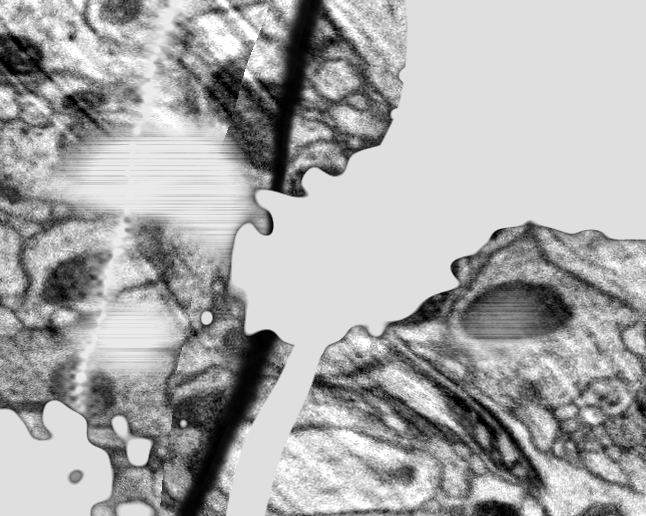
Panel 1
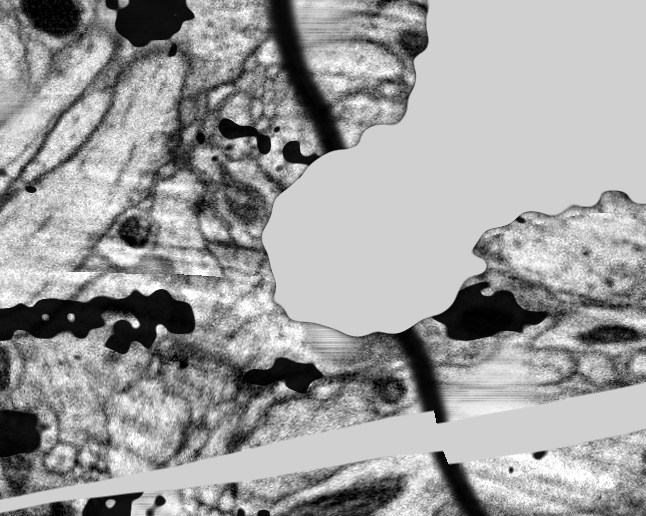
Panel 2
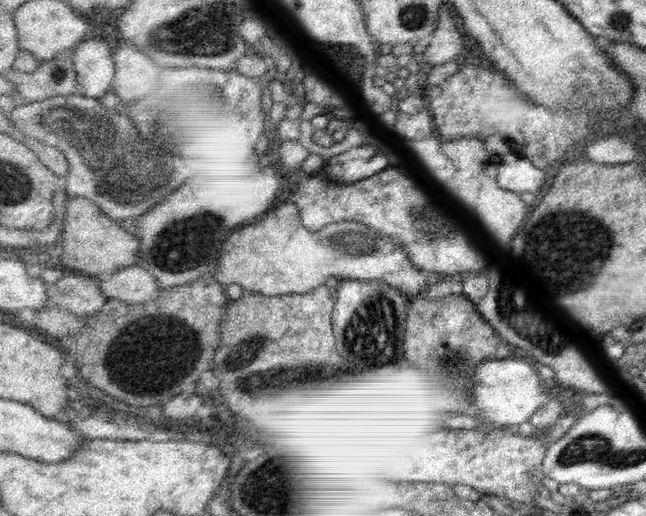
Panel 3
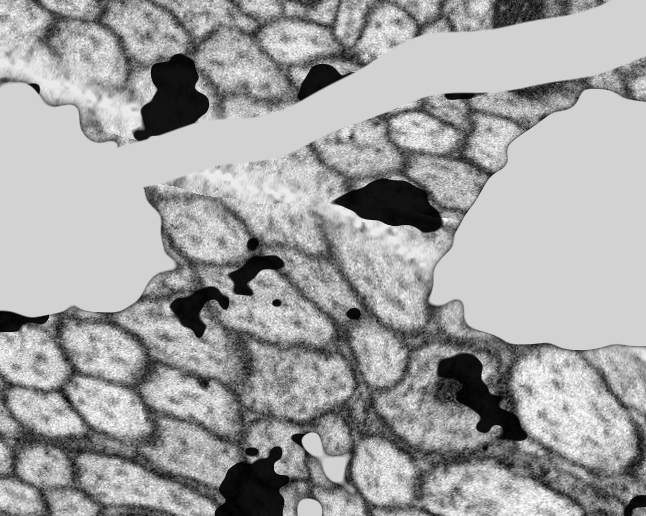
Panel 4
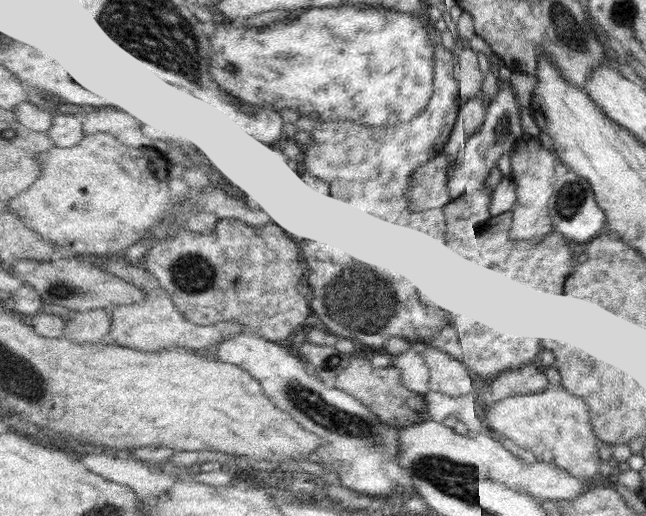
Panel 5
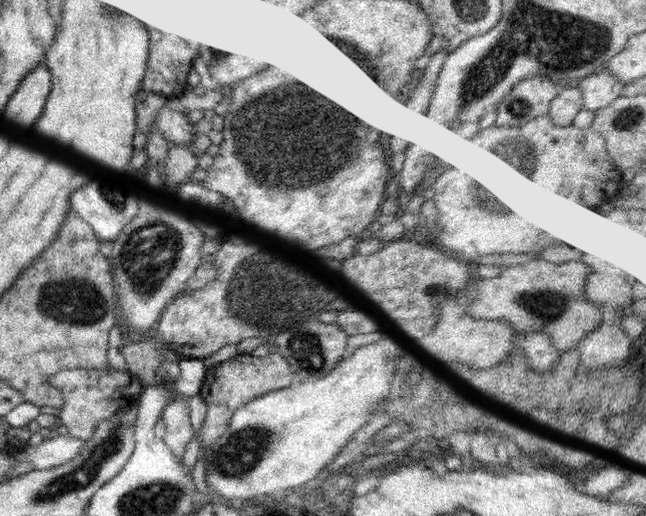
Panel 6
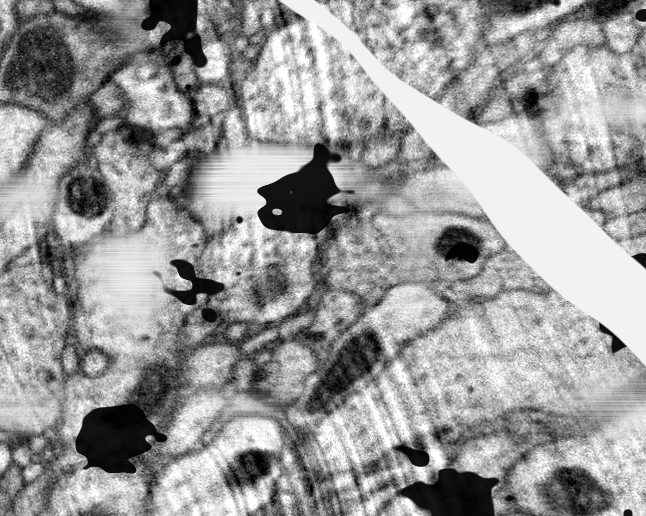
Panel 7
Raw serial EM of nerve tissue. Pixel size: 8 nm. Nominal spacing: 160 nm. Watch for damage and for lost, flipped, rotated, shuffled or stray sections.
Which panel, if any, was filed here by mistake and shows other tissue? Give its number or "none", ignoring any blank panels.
4

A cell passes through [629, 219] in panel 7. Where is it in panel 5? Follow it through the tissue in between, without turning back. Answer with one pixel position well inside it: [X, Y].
[90, 327]

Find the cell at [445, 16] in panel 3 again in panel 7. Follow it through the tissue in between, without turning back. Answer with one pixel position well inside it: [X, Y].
[212, 61]

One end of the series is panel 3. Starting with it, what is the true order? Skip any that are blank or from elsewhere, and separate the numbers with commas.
3, 1, 6, 2, 5, 7

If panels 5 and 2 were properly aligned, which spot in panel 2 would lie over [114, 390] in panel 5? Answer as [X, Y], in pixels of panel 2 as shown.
[573, 468]

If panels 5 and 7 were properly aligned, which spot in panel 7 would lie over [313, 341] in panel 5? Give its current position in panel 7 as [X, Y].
[322, 315]

